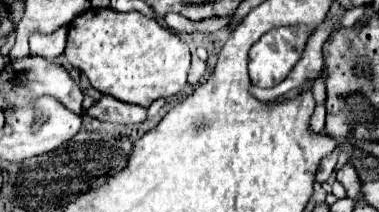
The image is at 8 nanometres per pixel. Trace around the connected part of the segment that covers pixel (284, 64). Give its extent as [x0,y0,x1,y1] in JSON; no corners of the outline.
[250,27,310,87]

